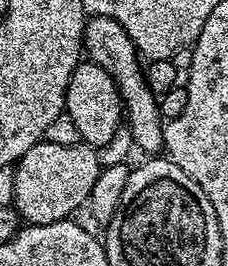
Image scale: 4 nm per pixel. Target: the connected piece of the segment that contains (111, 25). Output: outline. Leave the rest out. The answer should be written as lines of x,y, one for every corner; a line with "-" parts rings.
90,17
85,24
83,50
88,61
99,64
113,77
134,147
138,151
146,150
146,155
156,155
163,146
163,119
157,107
158,95
153,94
147,84
142,59
131,38
119,28
119,24
115,24
115,20

